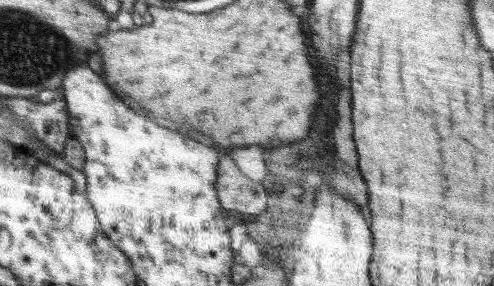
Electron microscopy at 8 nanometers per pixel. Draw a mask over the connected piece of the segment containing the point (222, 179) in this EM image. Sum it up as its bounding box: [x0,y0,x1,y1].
[217,154,269,215]

